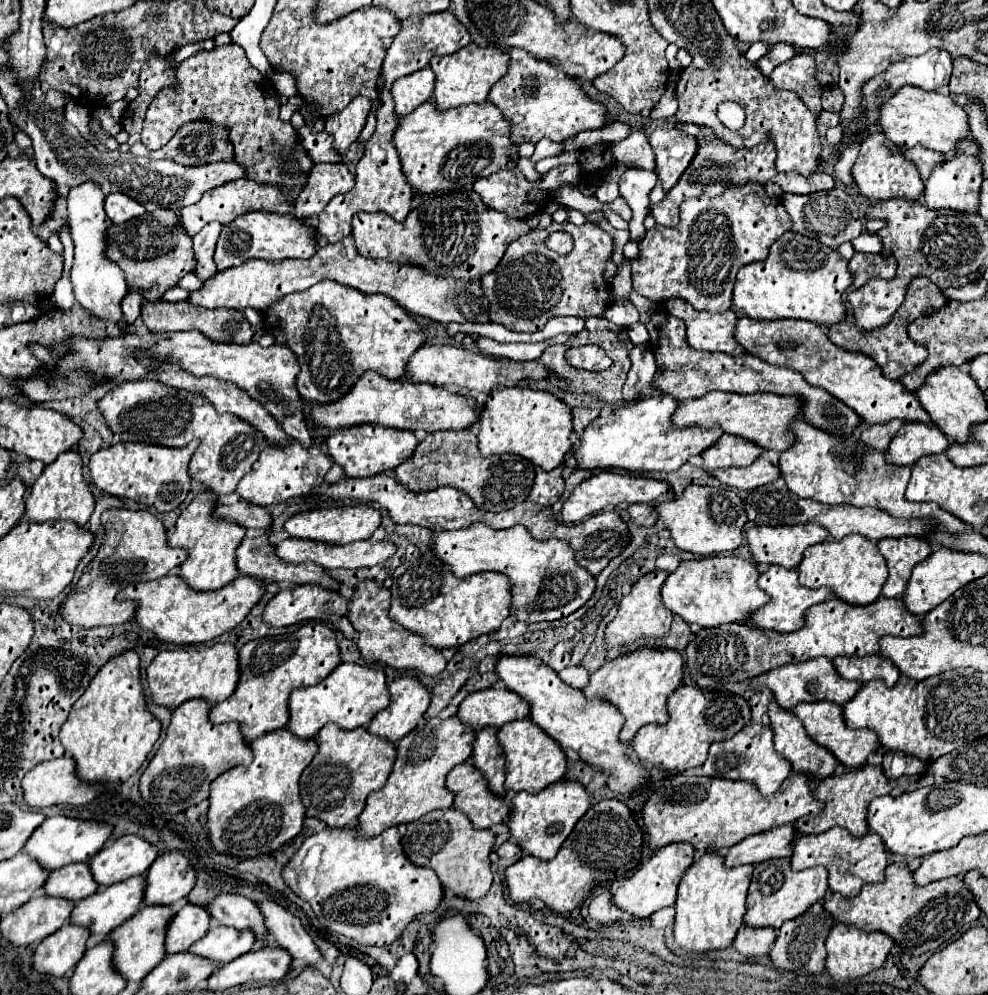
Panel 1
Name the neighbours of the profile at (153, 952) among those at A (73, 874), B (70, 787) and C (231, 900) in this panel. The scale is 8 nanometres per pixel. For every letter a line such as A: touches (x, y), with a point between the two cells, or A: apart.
A: apart
B: apart
C: apart

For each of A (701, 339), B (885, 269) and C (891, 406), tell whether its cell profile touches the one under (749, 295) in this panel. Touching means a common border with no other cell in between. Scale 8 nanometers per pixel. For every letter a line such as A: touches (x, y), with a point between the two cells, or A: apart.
A: touches (735, 311)
B: touches (849, 271)
C: touches (782, 318)

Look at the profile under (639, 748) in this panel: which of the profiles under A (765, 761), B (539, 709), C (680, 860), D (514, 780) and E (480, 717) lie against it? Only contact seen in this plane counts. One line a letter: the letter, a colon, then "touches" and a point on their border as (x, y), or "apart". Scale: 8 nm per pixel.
A: touches (722, 740)
B: touches (652, 765)
C: apart
D: apart
E: apart

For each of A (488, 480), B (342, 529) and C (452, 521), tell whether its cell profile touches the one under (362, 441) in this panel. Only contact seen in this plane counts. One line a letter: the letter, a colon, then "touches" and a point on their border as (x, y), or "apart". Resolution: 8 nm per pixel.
A: touches (410, 456)
B: apart
C: touches (366, 476)

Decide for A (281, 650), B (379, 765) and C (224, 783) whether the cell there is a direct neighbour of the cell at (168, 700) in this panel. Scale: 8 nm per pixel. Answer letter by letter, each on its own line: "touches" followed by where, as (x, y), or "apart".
A: touches (237, 681)
B: apart
C: apart

